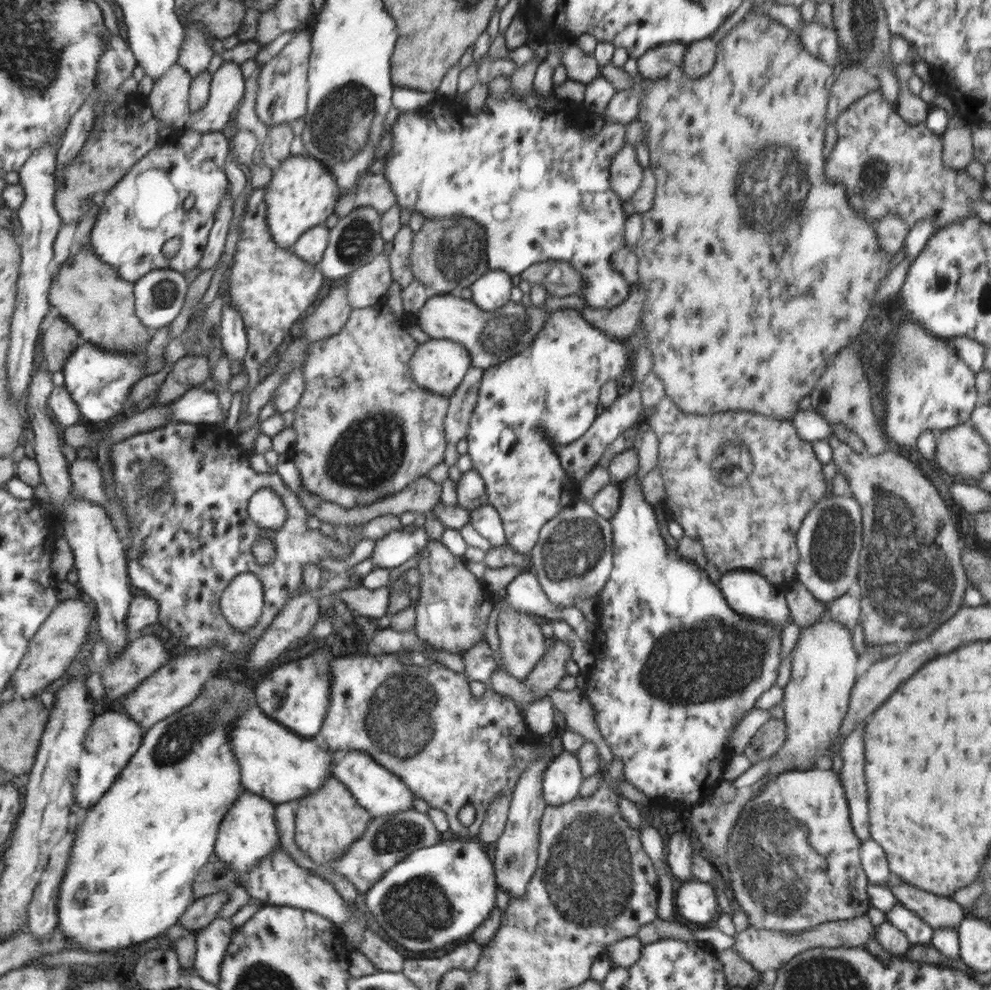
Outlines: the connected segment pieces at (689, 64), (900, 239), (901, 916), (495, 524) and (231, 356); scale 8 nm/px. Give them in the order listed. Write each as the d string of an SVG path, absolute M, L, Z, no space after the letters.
M710 38L689 43L682 58L684 76L693 79L707 74L715 62L715 50L716 42Z
M889 214L874 223L876 238L879 239L880 250L891 258L904 244L908 235L906 222L897 214Z
M899 902L889 912L885 912L885 920L903 932L909 945L927 945L931 940L932 928L913 911L903 908Z
M489 504L469 510L468 522L492 547L506 542L497 511Z
M228 302L228 305L224 306L221 311L220 341L224 346L228 360L239 362L242 366L251 343L243 316L231 302Z

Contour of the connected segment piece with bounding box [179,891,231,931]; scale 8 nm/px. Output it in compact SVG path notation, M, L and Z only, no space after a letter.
M219 891L196 899L194 904L189 906L187 912L184 912L179 925L183 926L183 928L189 928L191 931L199 931L205 928L219 916L221 908L227 904L229 898L231 896L227 891Z

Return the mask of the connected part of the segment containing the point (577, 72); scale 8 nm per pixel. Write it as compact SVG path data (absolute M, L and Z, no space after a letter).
M576 44L559 46L559 60L565 67L568 79L587 84L599 76L599 66L595 59Z

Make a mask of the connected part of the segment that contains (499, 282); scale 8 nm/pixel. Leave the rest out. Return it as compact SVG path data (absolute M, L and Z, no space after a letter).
M487 270L469 286L470 300L482 311L491 312L503 308L509 300L511 282L503 270Z

